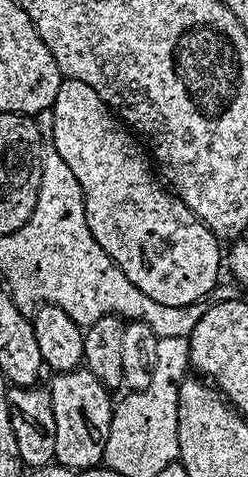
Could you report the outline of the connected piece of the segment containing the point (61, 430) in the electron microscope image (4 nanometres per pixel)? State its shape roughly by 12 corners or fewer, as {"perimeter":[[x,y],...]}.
{"perimeter":[[85,368],[48,383],[62,450],[106,442],[111,393]]}

